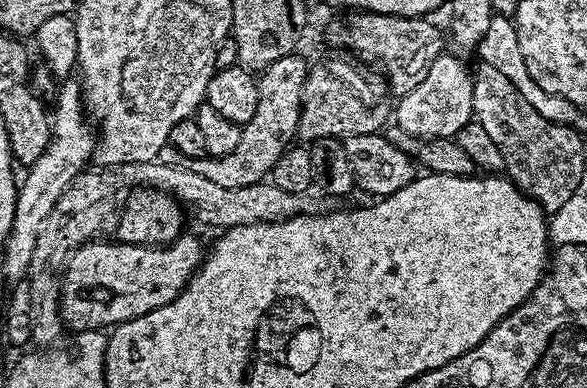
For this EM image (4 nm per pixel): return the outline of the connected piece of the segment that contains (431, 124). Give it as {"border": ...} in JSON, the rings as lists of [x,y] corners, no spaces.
{"border":[[[444,51],[436,59],[436,63],[428,67],[428,75],[424,75],[424,80],[416,83],[412,91],[397,98],[396,108],[392,113],[397,128],[408,131],[408,135],[413,137],[457,138],[458,132],[470,122],[474,116],[474,73],[460,58],[453,55],[458,56]]]}

